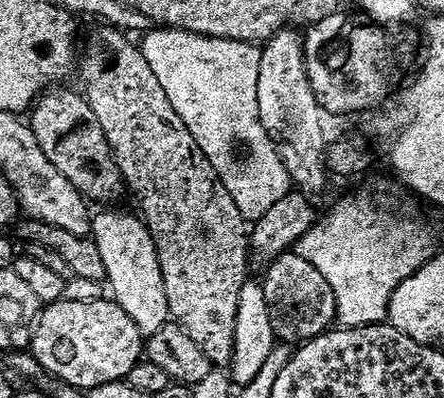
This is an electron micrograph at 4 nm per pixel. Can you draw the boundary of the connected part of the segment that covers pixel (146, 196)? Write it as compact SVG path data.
M100 23L98 27L84 40L82 37L81 51L77 56L77 76L79 72L79 80L83 83L82 95L87 97L93 114L97 114L97 122L101 122L115 165L123 175L126 191L135 195L139 203L138 215L151 232L157 262L161 266L170 319L180 324L189 338L193 338L212 365L224 367L230 360L234 342L238 295L249 279L249 222L230 198L185 122L173 110L164 87L157 82L156 75L143 57L140 45L128 33L120 32L109 24Z

